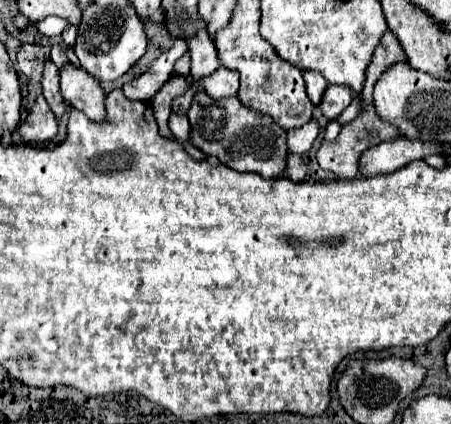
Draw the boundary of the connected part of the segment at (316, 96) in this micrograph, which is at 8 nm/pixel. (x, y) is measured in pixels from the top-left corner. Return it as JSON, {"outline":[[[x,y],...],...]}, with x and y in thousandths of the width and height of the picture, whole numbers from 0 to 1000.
{"outline":[[[672,167],[672,186],[676,186],[676,210],[681,210],[681,224],[685,224],[690,243],[707,248],[712,229],[716,229],[716,215],[725,205],[725,191],[703,167]]]}

